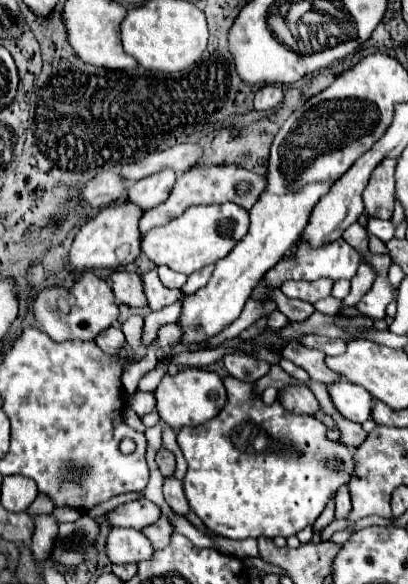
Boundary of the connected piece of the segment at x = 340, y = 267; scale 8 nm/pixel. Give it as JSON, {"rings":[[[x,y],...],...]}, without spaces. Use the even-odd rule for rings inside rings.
{"rings":[[[343,238],[339,242],[333,242],[329,246],[323,248],[309,248],[309,246],[299,246],[297,256],[293,260],[283,260],[279,264],[275,264],[265,278],[269,278],[269,282],[273,282],[273,286],[281,286],[285,280],[317,280],[317,278],[331,278],[331,280],[339,280],[339,278],[347,278],[351,280],[355,276],[355,270],[361,262],[361,256],[355,248],[351,248]]]}

